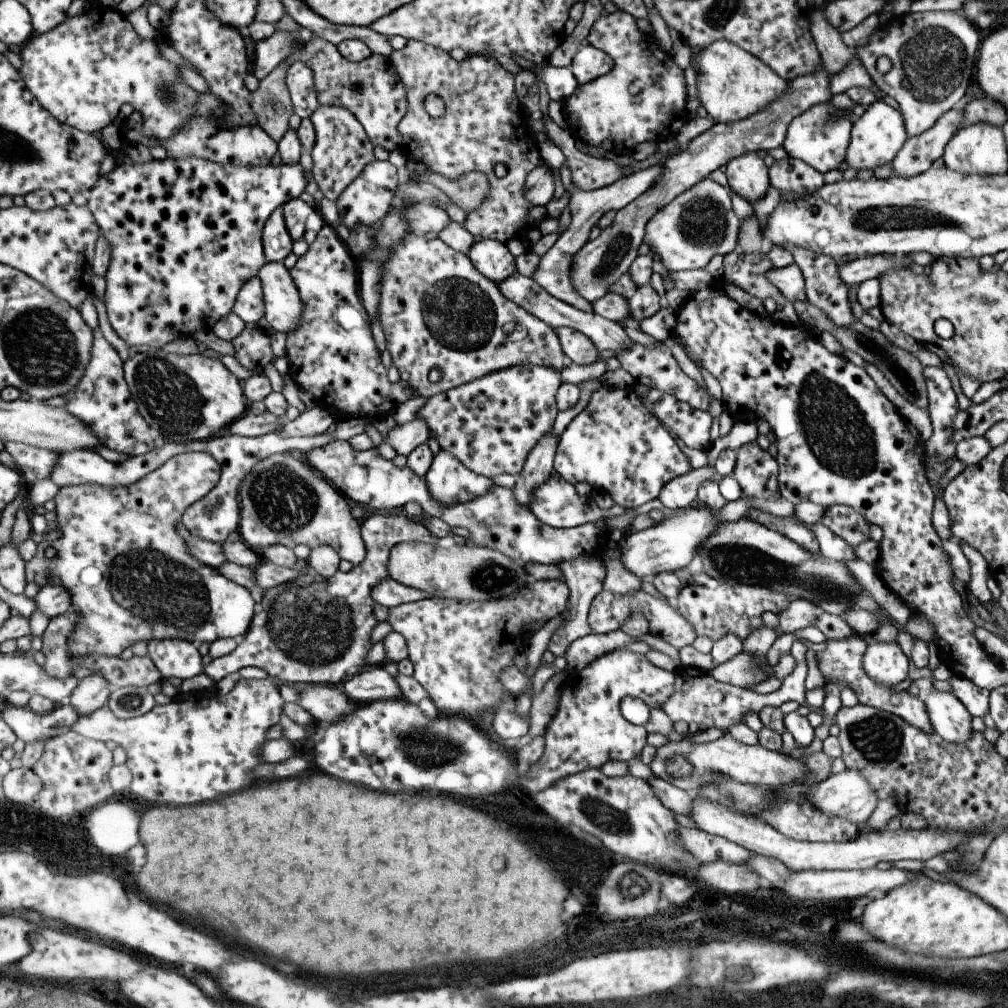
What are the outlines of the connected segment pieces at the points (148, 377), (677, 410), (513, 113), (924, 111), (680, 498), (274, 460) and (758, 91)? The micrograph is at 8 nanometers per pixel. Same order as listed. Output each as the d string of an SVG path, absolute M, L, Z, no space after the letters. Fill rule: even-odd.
M157 348L131 356L124 361L123 369L138 412L168 442L208 440L226 433L235 420L248 412L242 382L220 359L200 353L178 355Z
M650 388L649 393L646 395L637 396L642 404L652 412L654 416L663 422L666 430L671 429L675 432L677 437L688 448L694 448L694 450L707 451L711 444L710 440L710 428L712 427L712 418L708 411L700 410L690 406L687 402L678 400L676 396L668 394L668 392L659 391L658 388Z
M414 39L407 40L407 44L401 50L394 49L389 60L394 64L395 72L398 72L400 80L404 83L408 101L407 113L398 124L398 132L402 136L402 144L398 146L398 152L402 152L407 161L416 158L419 162L424 162L426 168L430 168L432 172L438 172L452 180L472 170L484 172L490 182L490 192L474 212L466 215L463 225L478 241L492 239L506 245L516 236L522 238L530 230L526 227L526 218L533 207L532 202L528 204L524 196L526 176L533 168L540 165L543 159L538 151L538 142L532 140L532 128L522 114L524 110L515 93L515 76L506 71L495 56L466 55L462 62L457 62L449 52ZM431 94L436 94L446 104L446 114L440 118L432 118L424 110L424 100ZM497 164L505 167L505 176L495 175Z
M924 11L901 15L893 12L888 22L880 23L865 45L855 48L855 55L868 71L874 84L898 102L907 135L917 137L932 128L940 116L964 101L966 89L972 83L972 76L975 74L982 37L983 32L961 12ZM883 56L891 61L891 69L886 73L880 73L876 68L878 59Z
M705 466L697 470L691 470L682 476L673 478L662 487L659 499L666 508L685 508L690 506L697 498L697 490L700 484L706 480L722 480L722 476L716 472L714 466Z
M279 452L259 460L240 482L238 492L241 504L238 532L251 549L260 552L278 545L291 549L298 545L310 548L326 545L342 560L356 566L365 559L361 521L352 516L350 501L302 458L290 452Z
M716 40L708 48L698 52L692 50L691 60L696 70L698 100L716 123L746 120L753 114L762 112L764 108L770 108L770 104L782 98L782 94L788 90L788 81L778 76L762 60L728 40Z

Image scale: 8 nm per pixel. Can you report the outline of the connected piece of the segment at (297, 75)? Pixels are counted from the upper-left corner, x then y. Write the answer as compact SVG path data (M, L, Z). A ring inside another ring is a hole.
M294 62L288 67L285 79L293 104L293 112L301 119L309 119L319 105L312 72L302 62Z

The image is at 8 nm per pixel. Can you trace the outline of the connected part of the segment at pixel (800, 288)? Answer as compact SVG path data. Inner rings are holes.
M796 263L784 268L772 268L772 270L768 270L766 278L781 290L784 298L790 304L796 302L796 300L807 300L805 280Z

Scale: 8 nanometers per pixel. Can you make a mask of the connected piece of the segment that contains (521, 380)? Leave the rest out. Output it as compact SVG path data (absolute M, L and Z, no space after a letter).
M513 366L432 395L416 413L415 418L422 418L428 424L430 438L438 442L440 450L456 456L462 462L462 466L466 466L468 470L487 479L500 474L517 476L522 472L532 448L553 428L556 415L559 413L556 392L562 383L560 372L554 368Z

